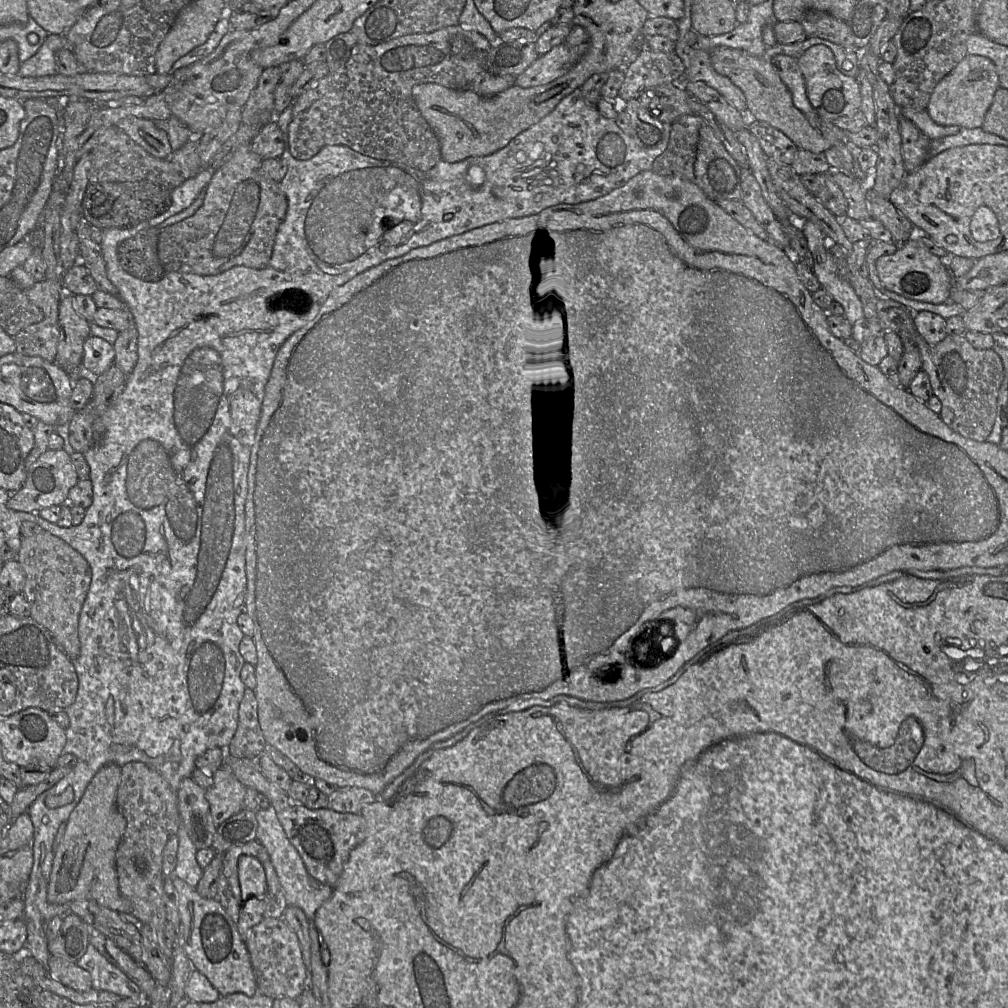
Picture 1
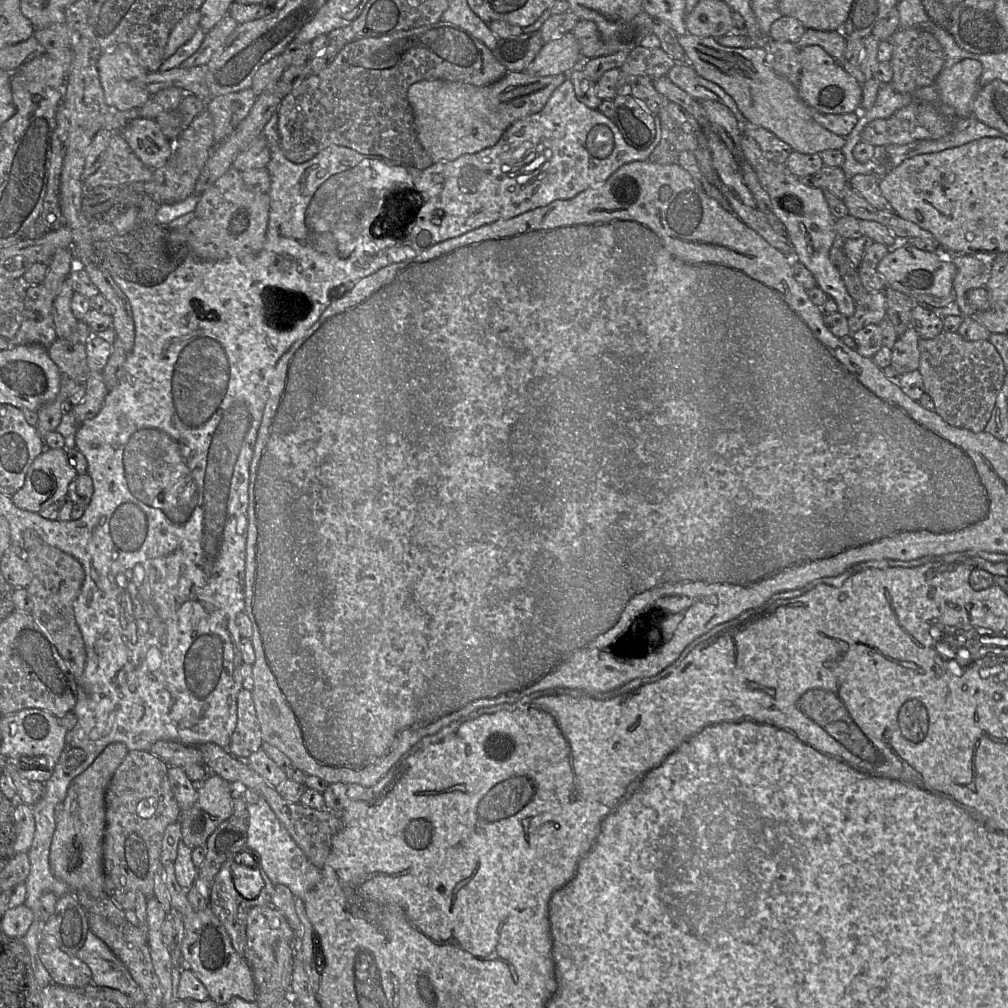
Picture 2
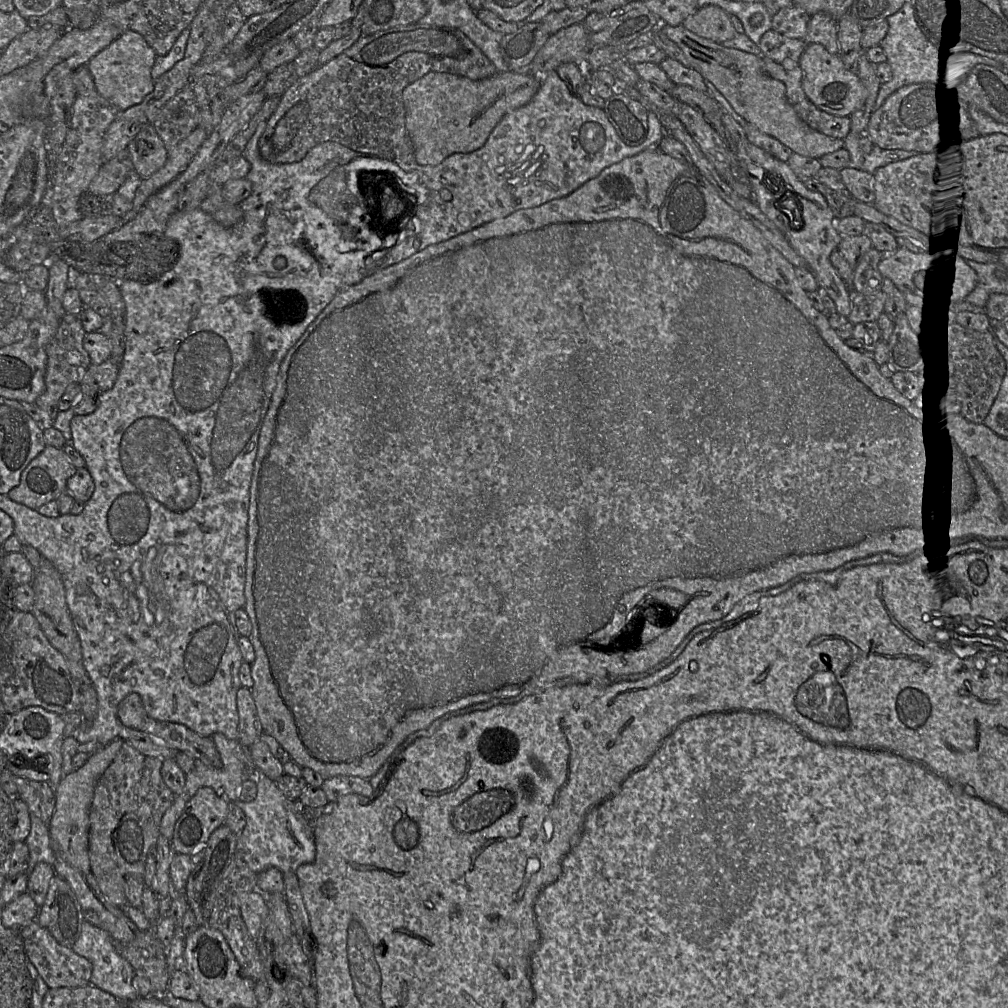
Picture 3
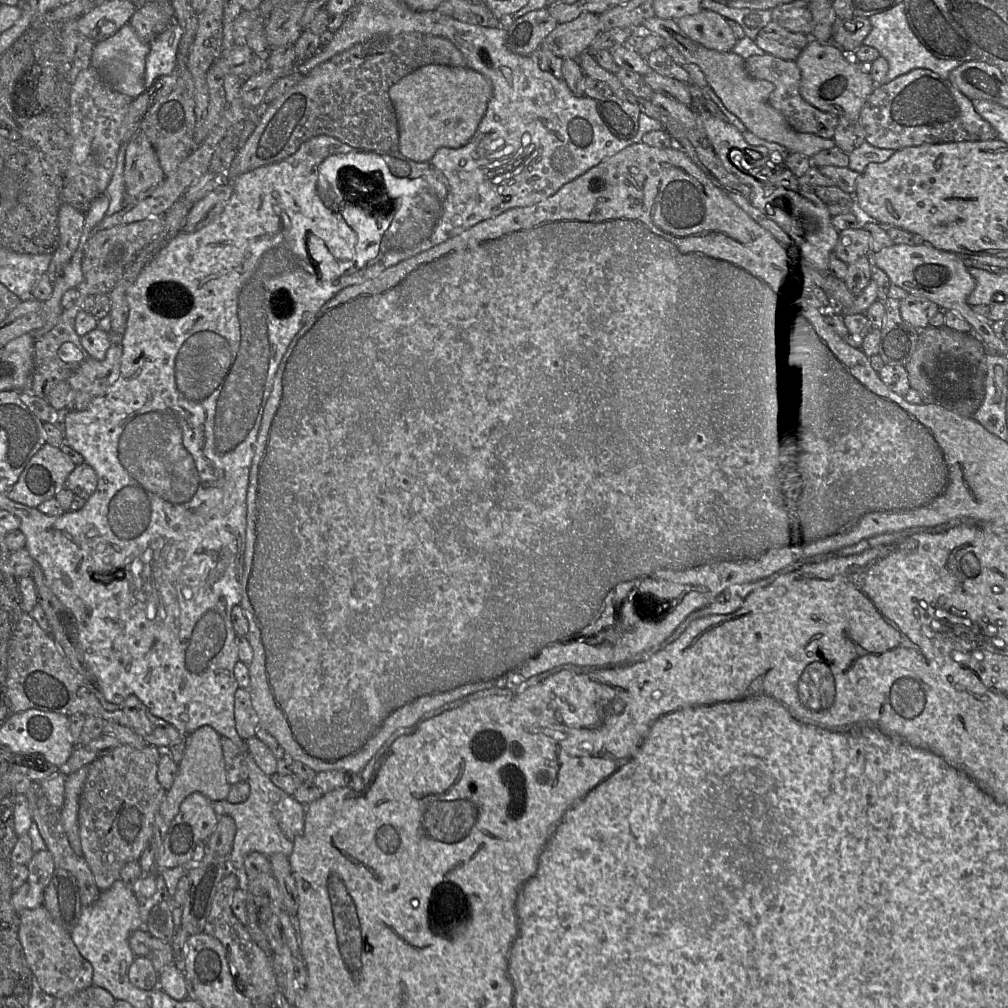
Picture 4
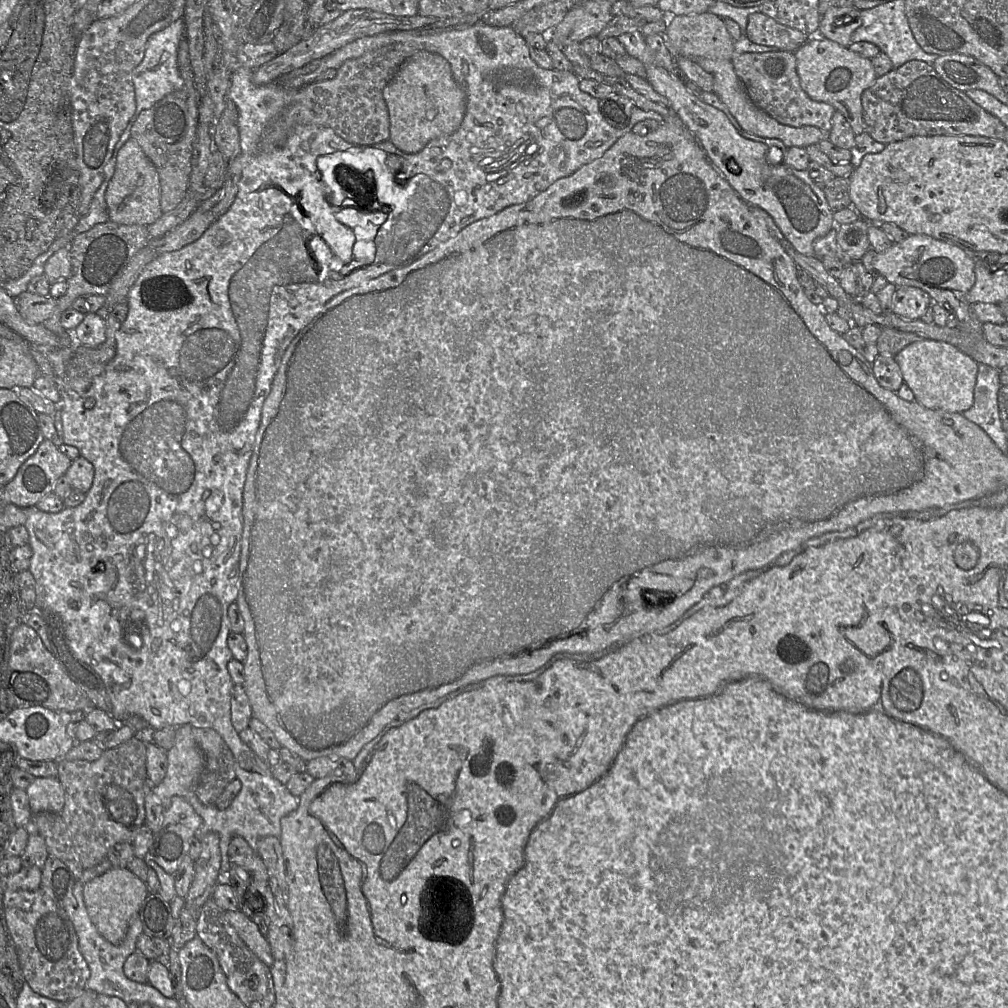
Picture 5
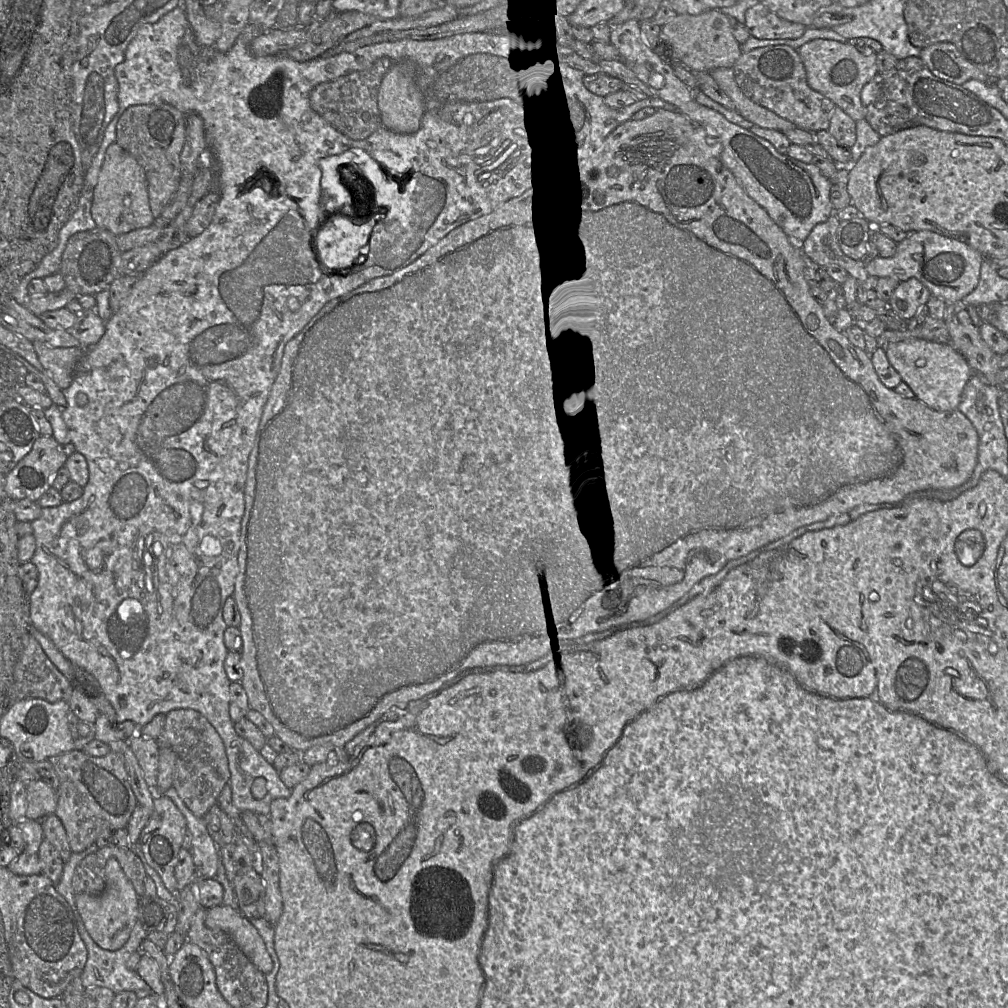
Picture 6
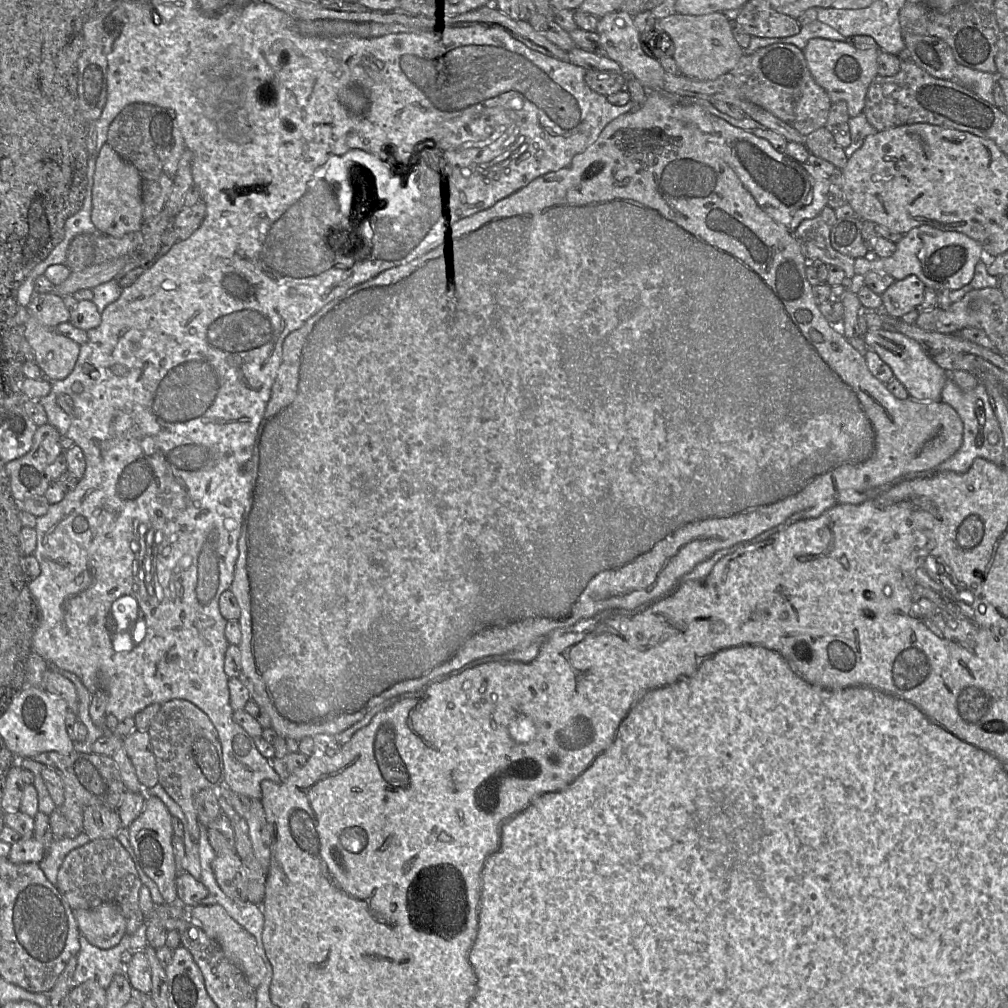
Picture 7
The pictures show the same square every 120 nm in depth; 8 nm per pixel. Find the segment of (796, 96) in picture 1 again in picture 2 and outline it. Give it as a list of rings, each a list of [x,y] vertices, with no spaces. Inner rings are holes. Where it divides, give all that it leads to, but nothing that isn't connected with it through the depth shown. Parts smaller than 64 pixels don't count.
[[[769,39],[763,47],[766,64],[779,76],[787,79],[798,88],[801,64],[799,51],[795,43],[781,42]]]

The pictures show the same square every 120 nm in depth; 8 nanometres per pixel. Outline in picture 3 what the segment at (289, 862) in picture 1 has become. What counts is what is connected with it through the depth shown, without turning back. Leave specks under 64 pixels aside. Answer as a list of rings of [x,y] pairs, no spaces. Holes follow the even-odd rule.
[[[262,772],[255,775],[257,795],[248,803],[235,801],[246,815],[246,825],[238,838],[235,859],[241,858],[251,871],[260,872],[276,867],[281,872],[295,872],[297,868],[315,860],[316,848],[313,825],[304,808],[297,801],[288,800],[276,782]]]

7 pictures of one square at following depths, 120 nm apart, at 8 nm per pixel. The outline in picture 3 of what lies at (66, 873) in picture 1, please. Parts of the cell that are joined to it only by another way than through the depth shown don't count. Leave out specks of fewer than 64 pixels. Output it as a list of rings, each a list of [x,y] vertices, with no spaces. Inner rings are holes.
[[[118,738],[107,744],[89,758],[81,768],[64,776],[55,789],[55,810],[49,823],[52,850],[57,857],[83,873],[91,873],[89,859],[89,813],[95,787],[100,777],[115,759],[123,743],[124,741]]]

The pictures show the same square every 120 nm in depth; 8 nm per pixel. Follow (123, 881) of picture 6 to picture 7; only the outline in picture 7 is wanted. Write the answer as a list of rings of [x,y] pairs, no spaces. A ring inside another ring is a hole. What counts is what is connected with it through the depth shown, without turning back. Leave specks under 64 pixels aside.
[[[105,902],[90,909],[73,910],[79,932],[100,949],[115,947],[126,935],[126,919],[120,906]]]

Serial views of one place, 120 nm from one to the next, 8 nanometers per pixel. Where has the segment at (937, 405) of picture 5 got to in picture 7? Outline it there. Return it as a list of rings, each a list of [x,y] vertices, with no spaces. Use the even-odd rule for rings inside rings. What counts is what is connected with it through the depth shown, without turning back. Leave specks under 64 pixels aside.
[[[890,328],[868,329],[863,339],[868,347],[892,369],[909,393],[919,401],[941,401],[941,392],[949,379],[949,373],[929,357],[920,344],[912,338]]]

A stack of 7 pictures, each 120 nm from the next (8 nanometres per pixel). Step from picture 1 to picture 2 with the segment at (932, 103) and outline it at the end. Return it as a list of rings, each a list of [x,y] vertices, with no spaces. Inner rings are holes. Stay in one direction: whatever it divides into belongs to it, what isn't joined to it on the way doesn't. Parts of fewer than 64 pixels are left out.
[[[963,59],[952,67],[943,68],[934,84],[941,101],[953,107],[958,118],[973,115],[974,100],[982,88],[982,64],[975,59]]]

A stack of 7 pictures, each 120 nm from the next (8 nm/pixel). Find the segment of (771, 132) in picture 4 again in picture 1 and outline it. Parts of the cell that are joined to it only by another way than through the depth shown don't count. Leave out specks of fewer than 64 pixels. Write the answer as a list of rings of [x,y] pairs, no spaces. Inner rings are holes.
[[[716,47],[711,51],[711,64],[714,70],[739,87],[746,99],[748,114],[756,121],[764,122],[786,135],[798,149],[814,154],[823,153],[838,142],[847,142],[847,133],[831,122],[821,121],[819,128],[814,128],[806,116],[795,107],[792,96],[782,82],[774,65],[766,57],[757,57],[745,51],[727,47]]]

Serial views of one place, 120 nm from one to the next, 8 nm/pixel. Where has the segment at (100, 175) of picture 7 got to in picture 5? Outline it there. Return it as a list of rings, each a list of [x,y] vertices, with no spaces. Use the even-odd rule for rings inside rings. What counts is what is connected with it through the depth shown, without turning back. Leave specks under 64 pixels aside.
[[[130,138],[117,153],[115,172],[106,189],[109,221],[122,225],[154,224],[164,214],[161,210],[160,195],[160,178],[156,167],[138,142]]]

